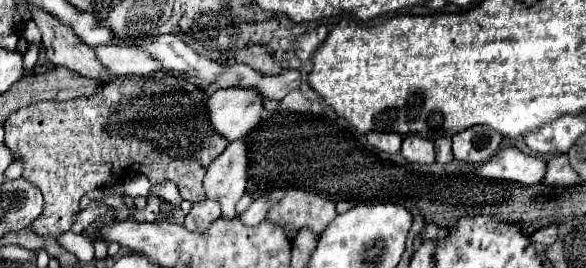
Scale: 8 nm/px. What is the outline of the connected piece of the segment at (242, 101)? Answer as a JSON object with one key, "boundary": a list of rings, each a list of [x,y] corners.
{"boundary":[[[220,89],[206,95],[204,109],[210,125],[218,135],[228,141],[242,139],[248,135],[264,115],[264,97],[258,97],[254,89]]]}

